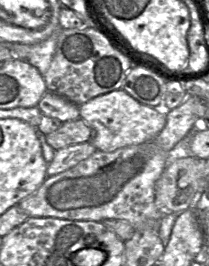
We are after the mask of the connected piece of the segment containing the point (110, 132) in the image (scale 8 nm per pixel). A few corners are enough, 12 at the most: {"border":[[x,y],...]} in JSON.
{"border":[[123,89],[79,106],[97,150],[152,141],[166,124]]}

